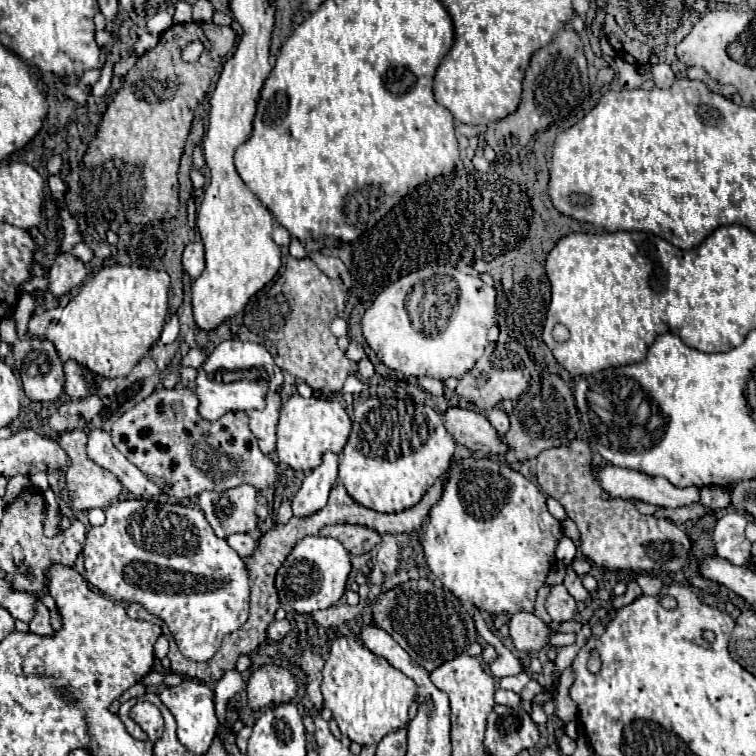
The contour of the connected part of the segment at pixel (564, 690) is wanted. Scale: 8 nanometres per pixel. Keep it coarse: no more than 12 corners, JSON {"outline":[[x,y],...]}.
{"outline":[[572,668],[560,676],[556,696],[544,704],[548,716],[564,724],[576,718],[576,704],[568,696]]}

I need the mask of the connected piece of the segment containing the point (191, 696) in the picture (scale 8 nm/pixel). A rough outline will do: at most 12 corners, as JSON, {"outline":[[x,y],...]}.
{"outline":[[184,678],[160,690],[178,740],[204,754],[216,736],[214,690]]}

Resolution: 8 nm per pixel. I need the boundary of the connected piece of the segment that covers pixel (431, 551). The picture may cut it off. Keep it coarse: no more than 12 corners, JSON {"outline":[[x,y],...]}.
{"outline":[[452,460],[424,526],[432,574],[532,612],[560,522],[498,460]]}

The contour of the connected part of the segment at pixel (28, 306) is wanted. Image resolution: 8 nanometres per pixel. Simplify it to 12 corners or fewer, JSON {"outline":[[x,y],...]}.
{"outline":[[29,293],[20,295],[14,309],[18,336],[26,336],[26,324],[38,303]]}

